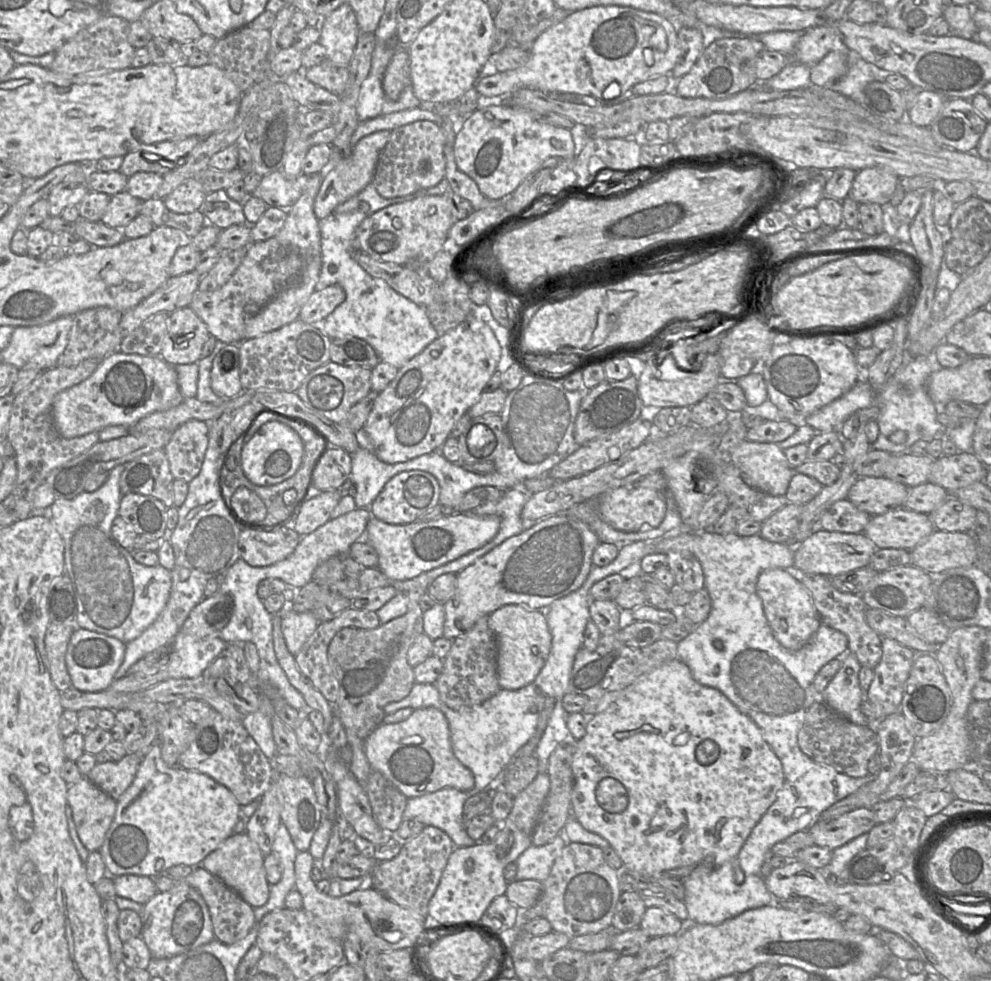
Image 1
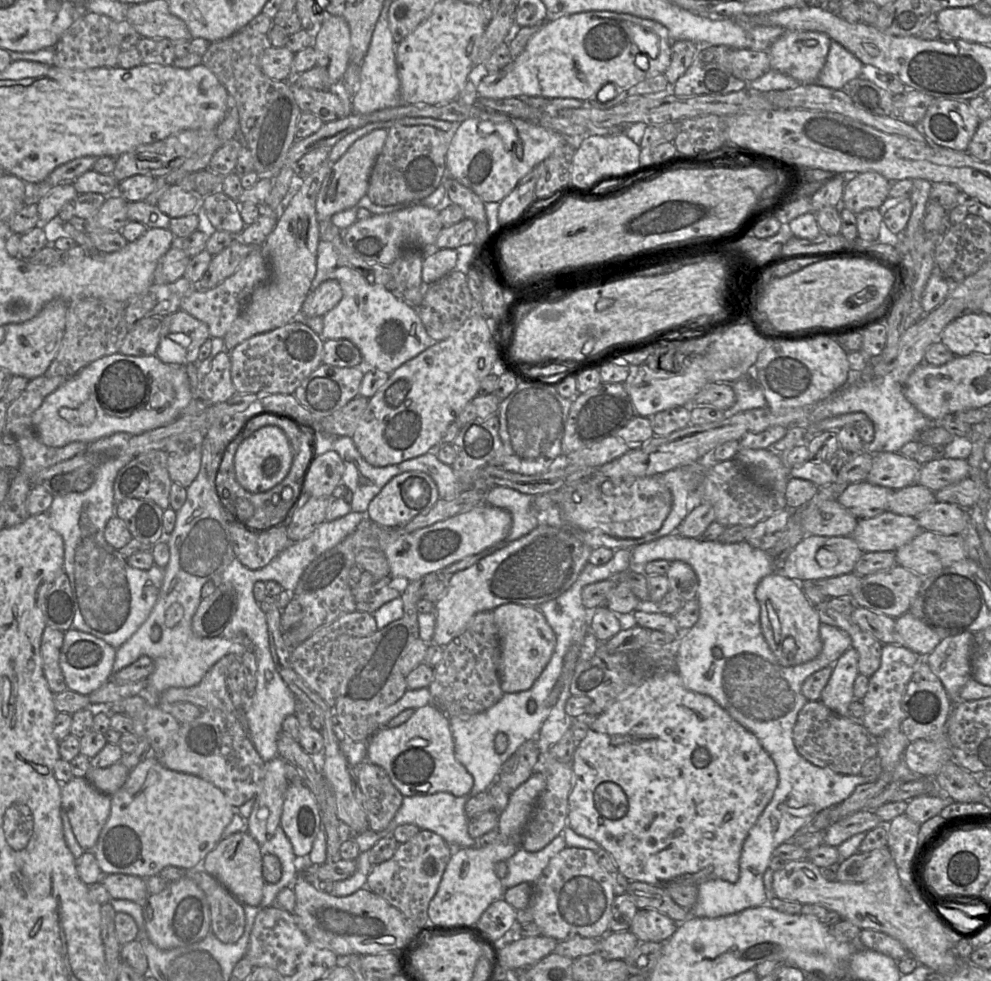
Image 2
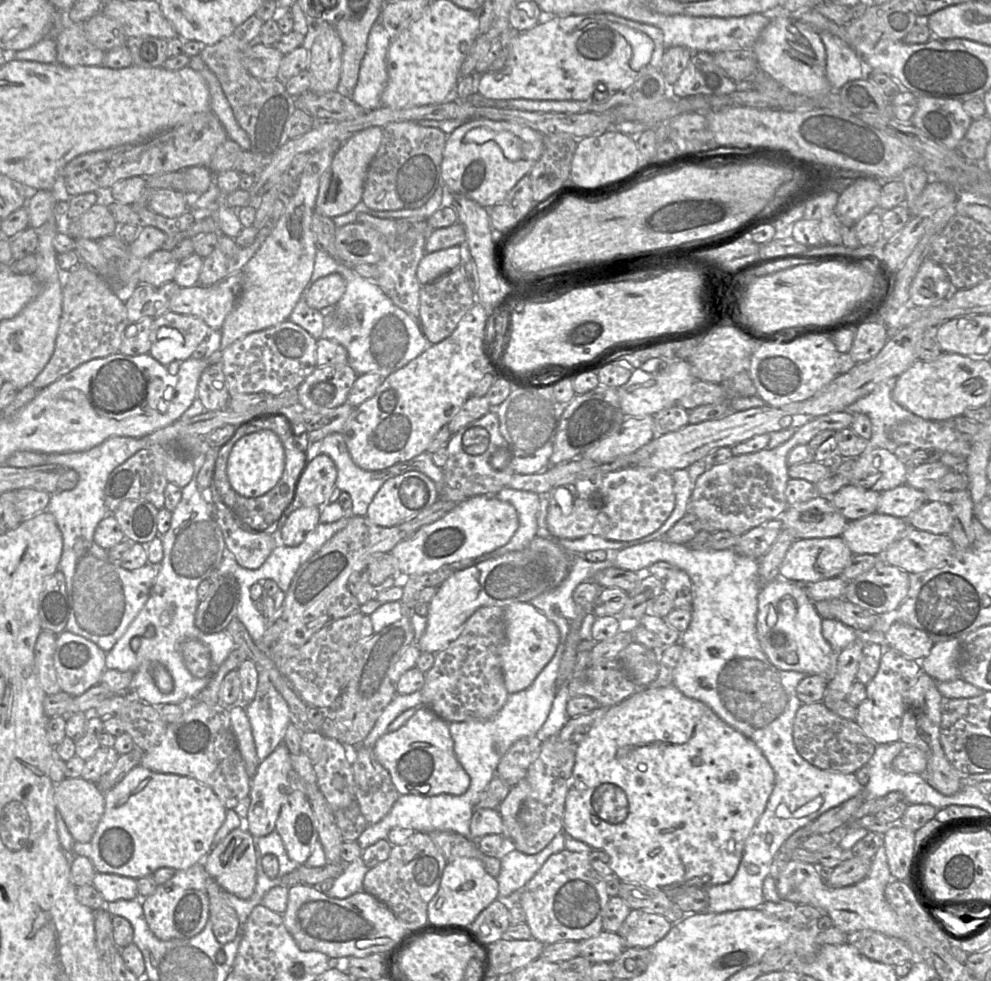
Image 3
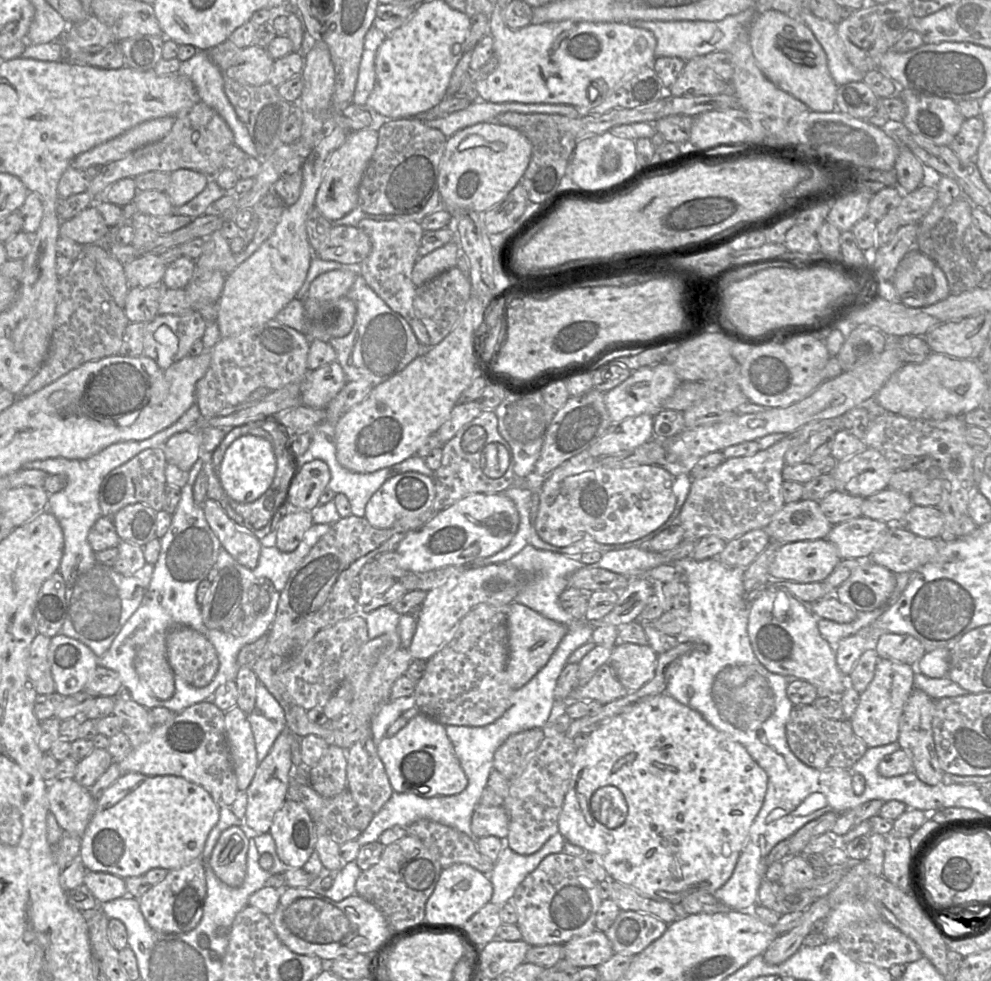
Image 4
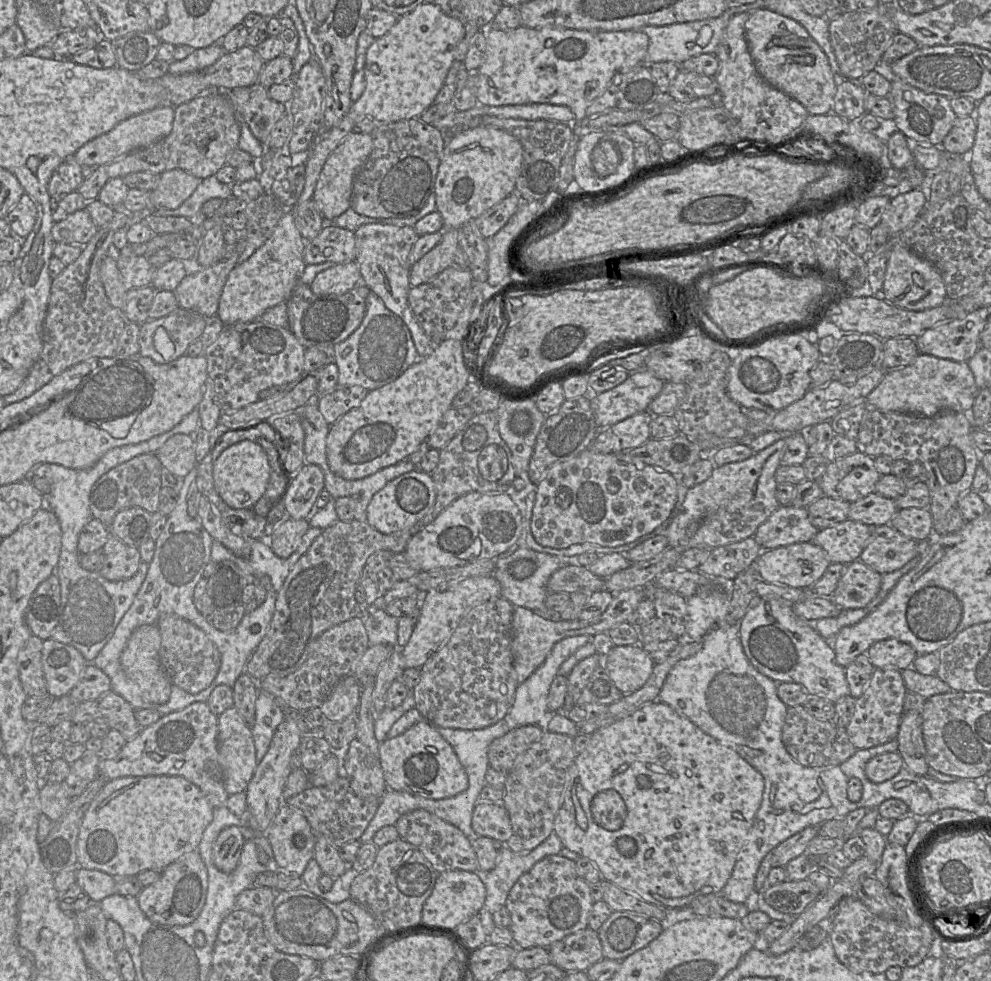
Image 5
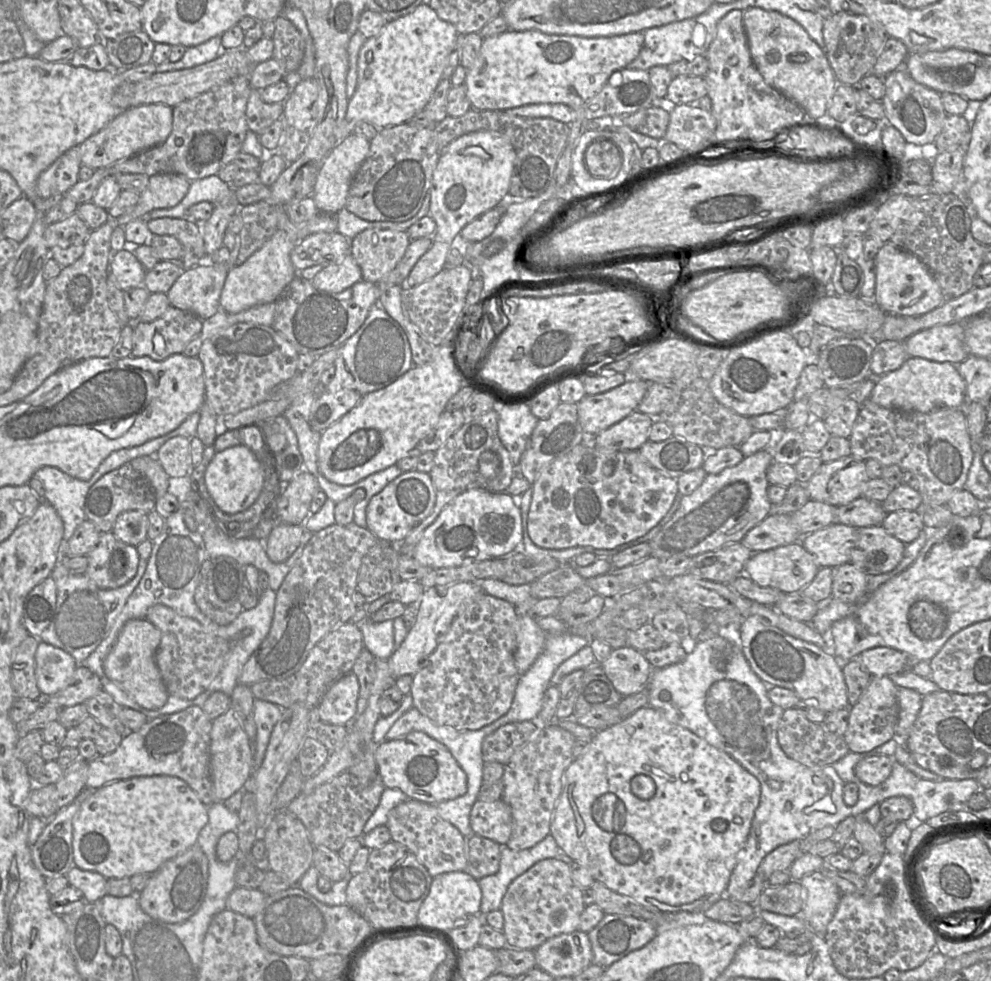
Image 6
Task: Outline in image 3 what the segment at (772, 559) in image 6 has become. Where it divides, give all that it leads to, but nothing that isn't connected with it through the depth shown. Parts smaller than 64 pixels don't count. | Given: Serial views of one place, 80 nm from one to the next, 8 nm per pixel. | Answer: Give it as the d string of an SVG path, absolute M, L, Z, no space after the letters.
M839 537L798 539L779 568L784 580L817 582L840 576L853 553Z

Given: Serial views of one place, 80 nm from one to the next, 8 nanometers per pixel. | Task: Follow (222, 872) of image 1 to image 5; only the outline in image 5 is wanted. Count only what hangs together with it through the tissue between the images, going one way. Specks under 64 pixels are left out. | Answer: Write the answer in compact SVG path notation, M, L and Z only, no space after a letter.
M230 826L222 830L213 846L213 861L217 869L226 874L234 871L244 843L240 827Z

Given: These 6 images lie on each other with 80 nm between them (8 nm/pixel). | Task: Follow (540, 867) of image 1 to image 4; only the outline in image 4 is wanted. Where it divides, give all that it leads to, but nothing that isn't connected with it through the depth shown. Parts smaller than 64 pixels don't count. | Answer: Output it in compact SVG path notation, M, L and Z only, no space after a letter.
M557 832L537 852L521 855L504 847L489 874L493 886L490 902L502 907L509 902L521 882L550 854L560 853L566 839Z

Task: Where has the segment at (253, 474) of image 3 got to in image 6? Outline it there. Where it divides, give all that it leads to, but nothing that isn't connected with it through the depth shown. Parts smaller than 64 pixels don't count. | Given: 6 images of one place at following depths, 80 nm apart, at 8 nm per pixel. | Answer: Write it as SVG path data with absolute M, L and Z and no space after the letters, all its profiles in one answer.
M237 445L215 453L205 470L204 481L218 508L226 514L236 514L249 508L260 495L264 469L249 448Z

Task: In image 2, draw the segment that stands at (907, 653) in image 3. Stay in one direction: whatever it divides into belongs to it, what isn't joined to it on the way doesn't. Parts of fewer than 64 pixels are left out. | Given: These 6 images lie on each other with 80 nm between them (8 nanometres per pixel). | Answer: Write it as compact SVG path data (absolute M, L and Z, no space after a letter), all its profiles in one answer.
M912 613L895 619L900 644L921 657L928 656L941 642L941 637Z

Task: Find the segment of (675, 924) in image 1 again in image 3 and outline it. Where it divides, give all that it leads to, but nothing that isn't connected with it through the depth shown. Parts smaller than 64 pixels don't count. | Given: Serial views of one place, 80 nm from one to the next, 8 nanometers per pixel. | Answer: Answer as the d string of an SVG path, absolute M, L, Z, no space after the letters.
M632 909L617 933L625 940L627 948L652 948L669 933L672 926L660 914Z

